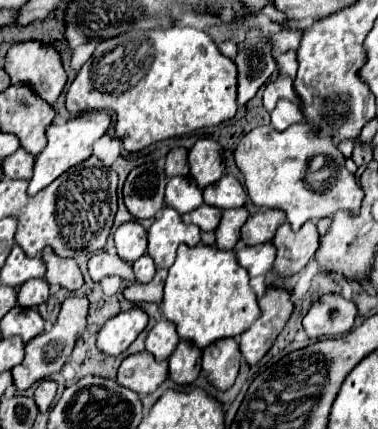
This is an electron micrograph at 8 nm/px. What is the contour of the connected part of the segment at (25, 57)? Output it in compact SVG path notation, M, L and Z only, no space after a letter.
M18 42L14 44L8 54L6 54L6 64L4 70L10 74L12 84L24 84L24 86L32 86L32 90L48 104L54 104L58 100L58 96L64 90L66 84L66 72L60 60L60 54L42 42Z

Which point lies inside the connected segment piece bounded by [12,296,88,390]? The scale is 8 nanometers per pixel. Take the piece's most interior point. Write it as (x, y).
(46, 354)

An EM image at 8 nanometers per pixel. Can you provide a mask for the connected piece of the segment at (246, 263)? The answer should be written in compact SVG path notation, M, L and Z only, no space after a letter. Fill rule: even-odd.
M270 242L258 246L242 246L236 250L236 260L242 264L242 268L248 270L250 278L266 274L274 264L274 256L276 248Z

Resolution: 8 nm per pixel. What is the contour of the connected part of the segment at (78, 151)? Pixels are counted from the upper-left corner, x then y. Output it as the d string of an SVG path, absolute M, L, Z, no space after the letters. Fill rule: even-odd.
M84 112L84 114L78 114L76 118L68 120L66 124L58 126L58 124L52 124L46 128L46 148L36 156L36 162L34 162L34 176L30 180L30 186L28 186L28 196L34 196L36 192L40 192L42 188L46 188L48 184L52 184L60 174L64 174L68 168L84 162L86 158L92 156L92 144L106 134L110 126L110 114L106 112Z

